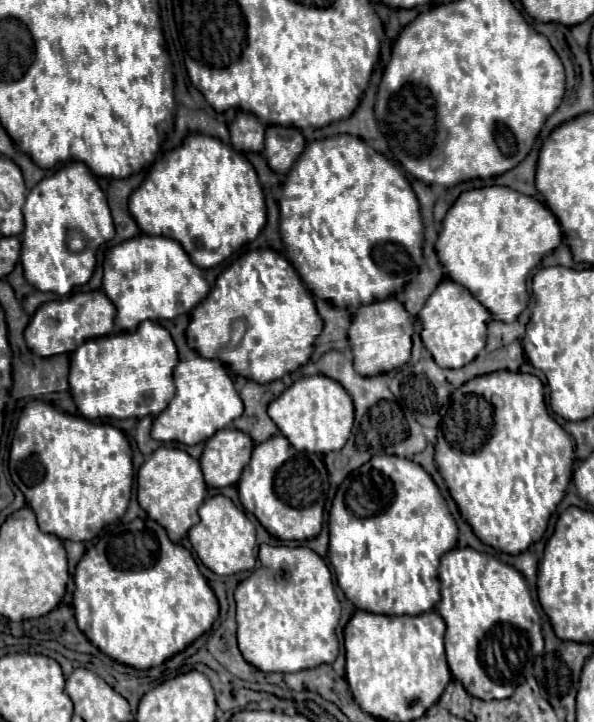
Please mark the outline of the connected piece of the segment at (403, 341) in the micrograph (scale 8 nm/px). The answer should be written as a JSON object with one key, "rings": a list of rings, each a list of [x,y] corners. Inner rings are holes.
{"rings":[[[396,299],[358,307],[348,329],[348,341],[354,353],[354,371],[358,371],[358,375],[380,375],[406,365],[412,349],[412,333],[414,325],[410,321],[410,313]]]}

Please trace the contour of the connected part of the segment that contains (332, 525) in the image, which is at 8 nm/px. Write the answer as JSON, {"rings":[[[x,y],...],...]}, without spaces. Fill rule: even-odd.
{"rings":[[[374,455],[368,463],[364,463],[360,469],[352,471],[344,483],[338,487],[336,497],[332,501],[332,509],[330,509],[328,519],[329,546],[327,560],[331,567],[334,567],[336,579],[340,589],[346,593],[346,597],[364,611],[370,613],[382,613],[382,615],[420,615],[426,611],[432,611],[436,607],[436,603],[440,601],[440,579],[438,579],[438,563],[440,557],[456,547],[456,537],[458,537],[458,527],[456,521],[452,517],[452,513],[446,507],[444,497],[440,495],[440,489],[436,487],[436,483],[432,481],[432,477],[414,461],[406,459],[406,457],[398,457],[398,455]]]}

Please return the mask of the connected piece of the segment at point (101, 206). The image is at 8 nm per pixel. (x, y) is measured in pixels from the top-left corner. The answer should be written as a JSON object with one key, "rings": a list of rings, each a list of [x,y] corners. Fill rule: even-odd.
{"rings":[[[72,161],[58,169],[52,177],[44,177],[28,193],[22,207],[24,231],[20,263],[24,277],[40,291],[52,291],[59,296],[70,294],[75,287],[84,285],[96,267],[96,245],[102,245],[114,237],[114,221],[110,215],[104,191],[100,189],[94,173],[82,163]],[[82,231],[86,247],[82,253],[72,253],[66,245],[68,233]]]}

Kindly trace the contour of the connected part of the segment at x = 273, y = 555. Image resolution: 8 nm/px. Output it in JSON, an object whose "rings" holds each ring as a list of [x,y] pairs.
{"rings":[[[260,545],[258,567],[236,587],[234,597],[240,653],[260,671],[294,673],[336,659],[340,601],[328,565],[310,547]]]}

